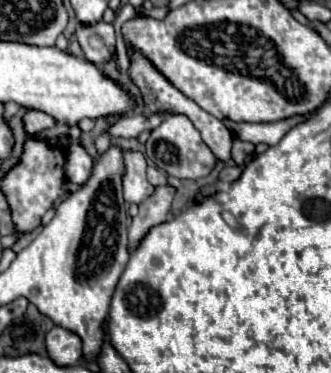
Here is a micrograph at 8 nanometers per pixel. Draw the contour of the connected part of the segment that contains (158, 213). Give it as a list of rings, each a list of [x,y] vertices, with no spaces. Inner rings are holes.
[[[162,185],[162,187],[156,187],[154,195],[150,195],[150,199],[144,199],[140,203],[140,211],[138,215],[132,219],[132,225],[128,229],[128,237],[130,237],[130,243],[128,247],[136,247],[138,241],[144,237],[144,233],[158,225],[158,223],[164,223],[170,215],[170,203],[174,199],[174,193],[176,193],[176,187],[172,185]]]

